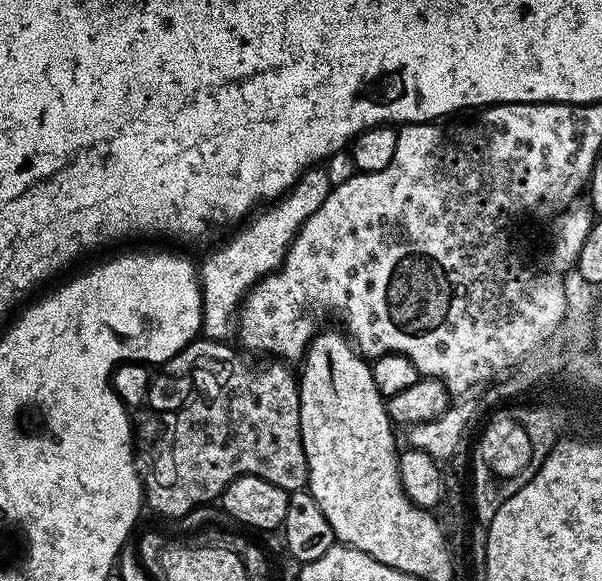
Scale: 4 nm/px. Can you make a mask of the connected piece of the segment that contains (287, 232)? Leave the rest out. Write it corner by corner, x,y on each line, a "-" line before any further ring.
324,167
307,169
284,196
265,204
255,216
245,220
233,232
237,233
225,245
218,246
204,262
199,262
198,276
202,295
200,333
207,340
227,342
228,336
233,336
240,303
248,290
253,289
265,275
274,272
282,264
290,243
296,238
296,232
302,223
306,223
306,219
310,219
310,215
314,215
314,211
318,211
318,207
322,207
322,203
326,203
326,195
333,184
333,178
328,178

